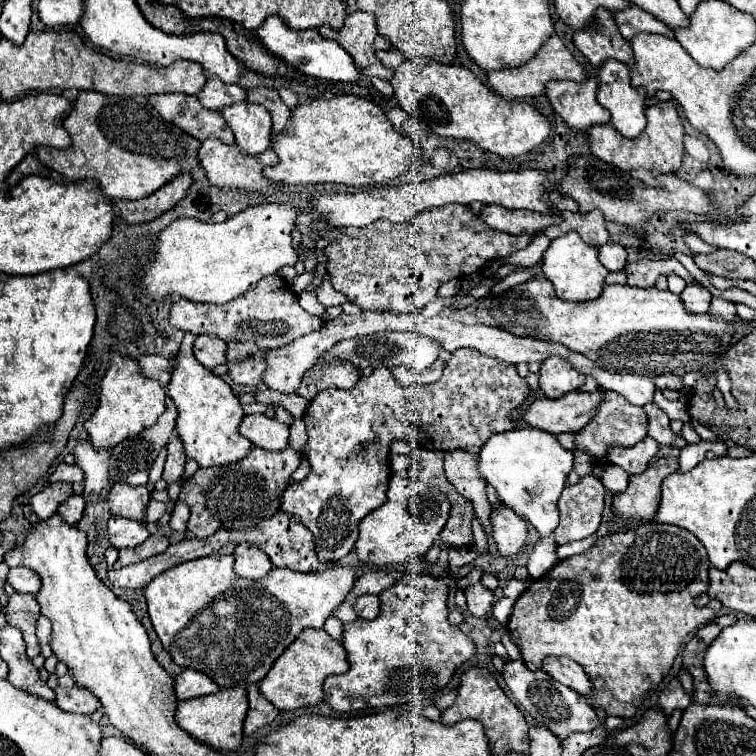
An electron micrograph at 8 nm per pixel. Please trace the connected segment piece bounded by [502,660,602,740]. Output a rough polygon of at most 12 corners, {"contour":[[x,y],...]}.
{"contour":[[506,662],[516,704],[560,740],[602,726],[594,708],[546,672]]}

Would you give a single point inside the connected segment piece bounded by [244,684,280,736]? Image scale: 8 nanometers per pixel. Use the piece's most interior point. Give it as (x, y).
(261, 713)

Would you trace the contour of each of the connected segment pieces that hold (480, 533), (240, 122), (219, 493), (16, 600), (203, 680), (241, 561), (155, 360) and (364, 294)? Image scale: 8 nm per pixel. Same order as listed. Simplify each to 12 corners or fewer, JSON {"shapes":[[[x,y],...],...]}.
{"shapes":[[[478,518],[474,520],[474,544],[480,552],[488,548],[486,532]],[[262,104],[222,108],[248,154],[270,146],[272,118]],[[252,448],[184,478],[188,530],[246,530],[274,516],[302,456]],[[12,594],[6,620],[22,632],[32,660],[40,654],[34,594]],[[184,668],[176,678],[178,700],[218,692],[202,672]],[[238,544],[234,572],[260,580],[274,566],[254,544]],[[138,356],[144,376],[168,384],[172,364],[162,356]],[[468,206],[310,230],[362,310],[416,312],[530,244]]]}

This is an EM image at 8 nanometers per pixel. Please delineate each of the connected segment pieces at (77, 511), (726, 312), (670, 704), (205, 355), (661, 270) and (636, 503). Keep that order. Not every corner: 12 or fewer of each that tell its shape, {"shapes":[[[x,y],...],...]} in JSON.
{"shapes":[[[72,494],[58,512],[72,526],[80,522],[84,510],[82,494]],[[712,298],[710,312],[714,316],[736,320],[736,302]],[[678,678],[660,692],[660,708],[670,716],[674,708],[690,704]],[[196,336],[192,350],[206,368],[226,364],[226,342]],[[676,258],[626,264],[628,286],[650,288],[660,274],[697,283]],[[656,458],[628,488],[614,494],[620,526],[654,520],[660,484],[680,468],[678,458]]]}

